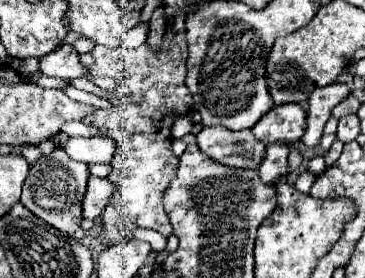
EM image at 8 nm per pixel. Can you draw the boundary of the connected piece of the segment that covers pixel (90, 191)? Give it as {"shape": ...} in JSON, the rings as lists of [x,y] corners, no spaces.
{"shape":[[[91,175],[89,183],[87,183],[87,193],[83,199],[83,217],[95,221],[107,207],[113,193],[115,193],[115,185],[109,179]]]}

